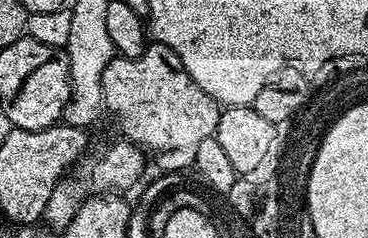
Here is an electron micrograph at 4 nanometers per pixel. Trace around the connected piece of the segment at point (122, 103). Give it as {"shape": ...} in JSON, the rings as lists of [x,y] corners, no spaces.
{"shape":[[[148,45],[141,53],[141,57],[133,57],[132,59],[124,59],[122,57],[114,57],[105,67],[103,77],[103,101],[108,112],[115,111],[115,115],[119,118],[119,127],[124,131],[123,135],[128,143],[133,143],[139,147],[148,156],[155,155],[155,163],[163,173],[183,173],[186,167],[190,168],[193,161],[197,157],[197,148],[200,147],[201,141],[212,138],[217,129],[217,121],[221,110],[220,104],[215,102],[213,97],[209,97],[209,93],[205,93],[201,89],[201,85],[197,85],[197,81],[193,81],[193,77],[189,77],[189,73],[185,69],[185,65],[181,65],[181,61],[177,57],[177,53],[173,53],[173,49],[161,47],[158,45]]]}

